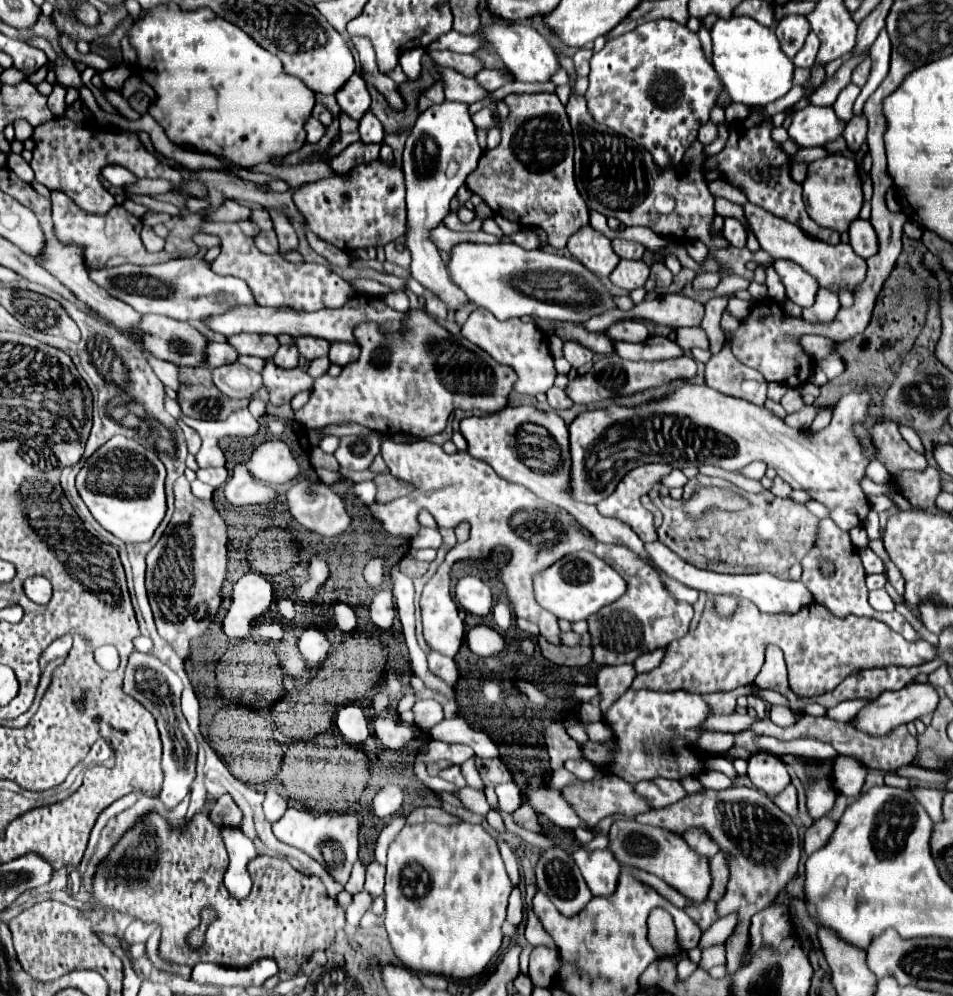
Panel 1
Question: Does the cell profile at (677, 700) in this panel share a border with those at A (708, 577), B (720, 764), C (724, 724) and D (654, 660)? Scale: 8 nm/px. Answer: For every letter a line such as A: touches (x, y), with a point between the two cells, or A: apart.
A: apart
B: touches (715, 756)
C: touches (705, 721)
D: apart

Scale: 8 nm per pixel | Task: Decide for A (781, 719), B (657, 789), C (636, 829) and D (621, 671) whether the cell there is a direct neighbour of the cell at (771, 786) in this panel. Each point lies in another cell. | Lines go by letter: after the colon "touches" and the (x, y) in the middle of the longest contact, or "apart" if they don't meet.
A: apart
B: apart
C: apart
D: apart

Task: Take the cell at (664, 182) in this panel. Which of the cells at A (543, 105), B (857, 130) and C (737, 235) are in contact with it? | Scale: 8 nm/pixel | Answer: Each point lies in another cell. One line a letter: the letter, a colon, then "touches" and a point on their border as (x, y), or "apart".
A: touches (573, 159)
B: apart
C: touches (726, 238)

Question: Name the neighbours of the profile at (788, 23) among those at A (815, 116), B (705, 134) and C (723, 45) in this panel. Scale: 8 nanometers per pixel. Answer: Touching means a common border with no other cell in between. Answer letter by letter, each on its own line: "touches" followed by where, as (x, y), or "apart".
A: apart
B: apart
C: touches (780, 45)

